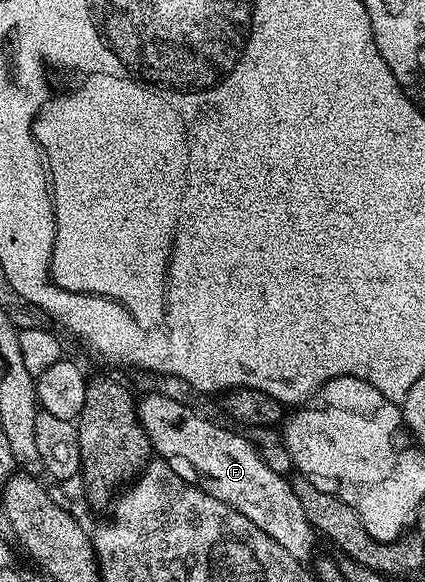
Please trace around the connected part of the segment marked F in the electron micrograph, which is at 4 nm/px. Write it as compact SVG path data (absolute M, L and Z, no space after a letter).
M148 391L144 398L139 398L136 413L155 456L182 475L182 479L199 485L214 495L214 499L222 499L222 503L246 515L254 527L266 531L266 535L270 535L278 547L290 551L294 559L311 562L317 552L318 534L310 519L306 519L306 511L302 511L302 503L298 503L298 495L294 495L291 480L285 474L270 471L260 457L260 449L245 438L243 432L232 427L223 429L194 409L191 404L175 402L155 391Z

